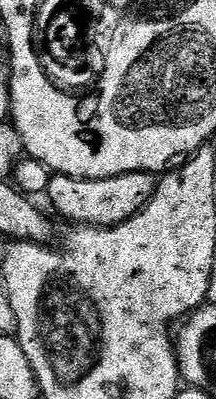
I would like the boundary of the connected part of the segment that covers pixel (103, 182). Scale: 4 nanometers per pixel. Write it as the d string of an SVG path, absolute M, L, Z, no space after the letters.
M62 173L50 176L47 198L53 204L52 212L77 225L108 227L131 219L157 193L158 178L152 173L128 173L107 179L79 179Z

